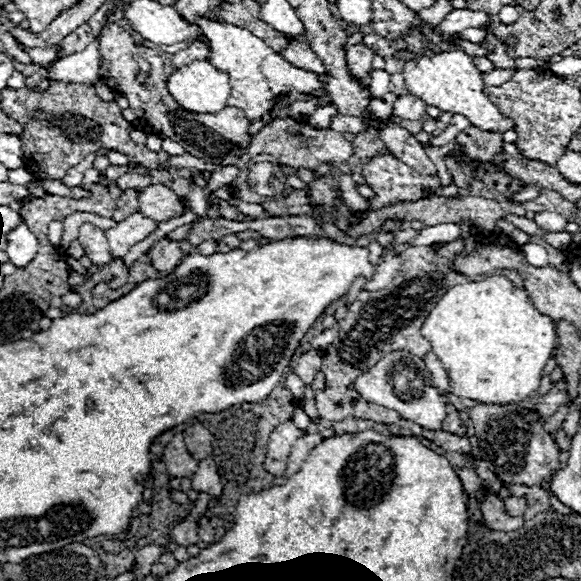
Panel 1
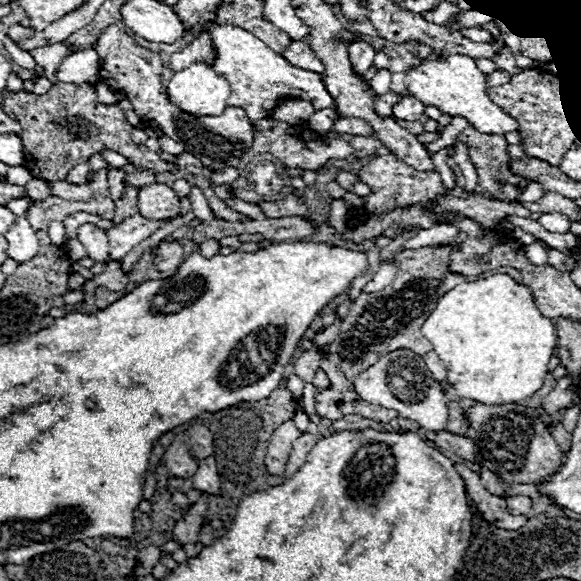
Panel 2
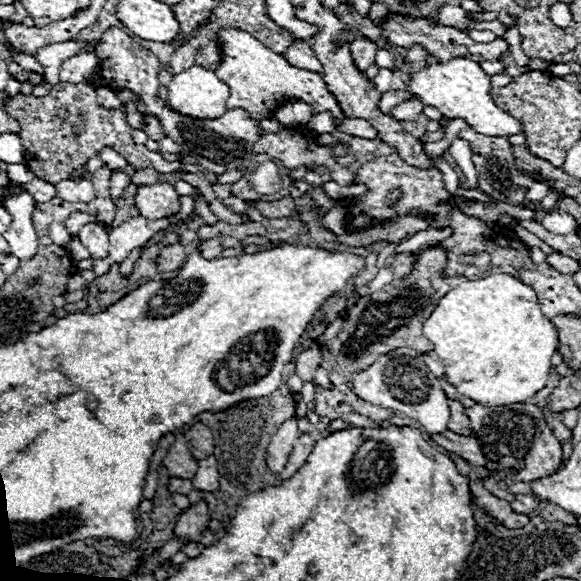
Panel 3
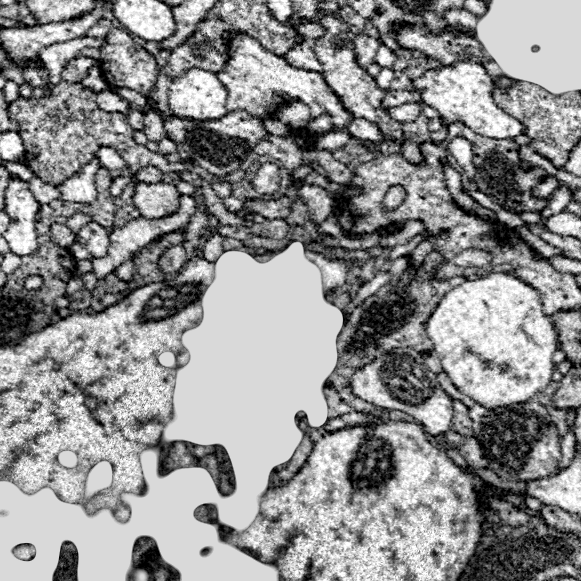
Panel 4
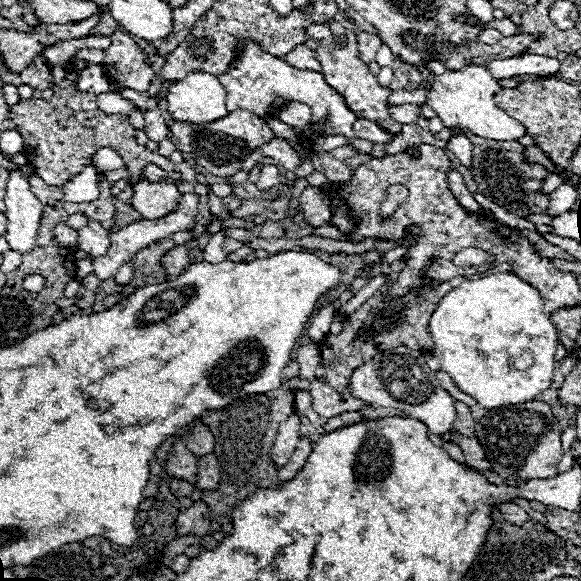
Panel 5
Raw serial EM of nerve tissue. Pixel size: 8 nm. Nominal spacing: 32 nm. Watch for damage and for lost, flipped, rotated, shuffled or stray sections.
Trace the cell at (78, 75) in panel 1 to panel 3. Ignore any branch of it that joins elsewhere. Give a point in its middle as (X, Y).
(77, 68)

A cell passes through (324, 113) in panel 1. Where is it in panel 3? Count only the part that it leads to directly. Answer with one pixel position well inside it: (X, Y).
(322, 124)

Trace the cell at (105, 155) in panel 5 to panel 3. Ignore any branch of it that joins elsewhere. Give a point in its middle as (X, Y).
(111, 159)

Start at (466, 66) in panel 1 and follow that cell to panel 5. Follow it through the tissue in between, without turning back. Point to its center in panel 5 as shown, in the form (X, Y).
(465, 100)

